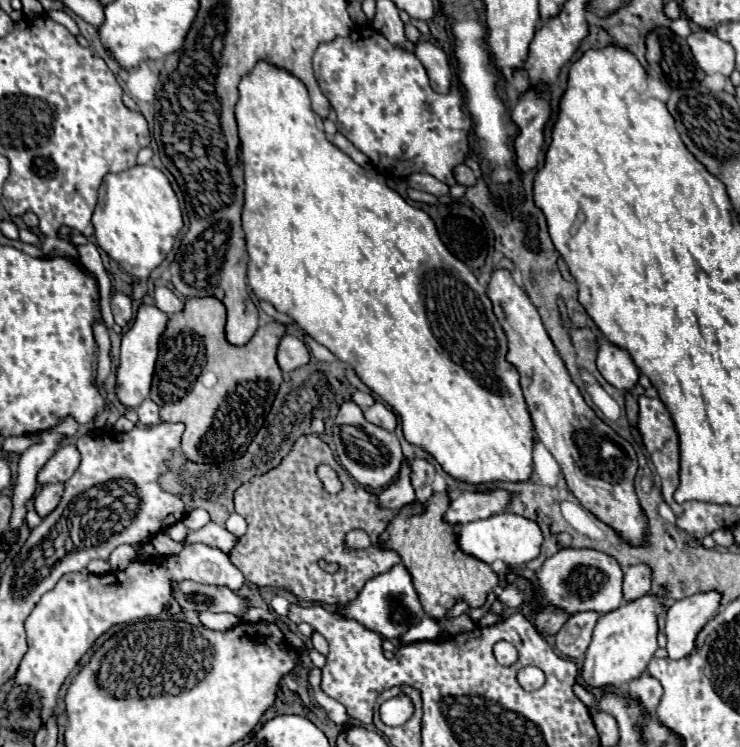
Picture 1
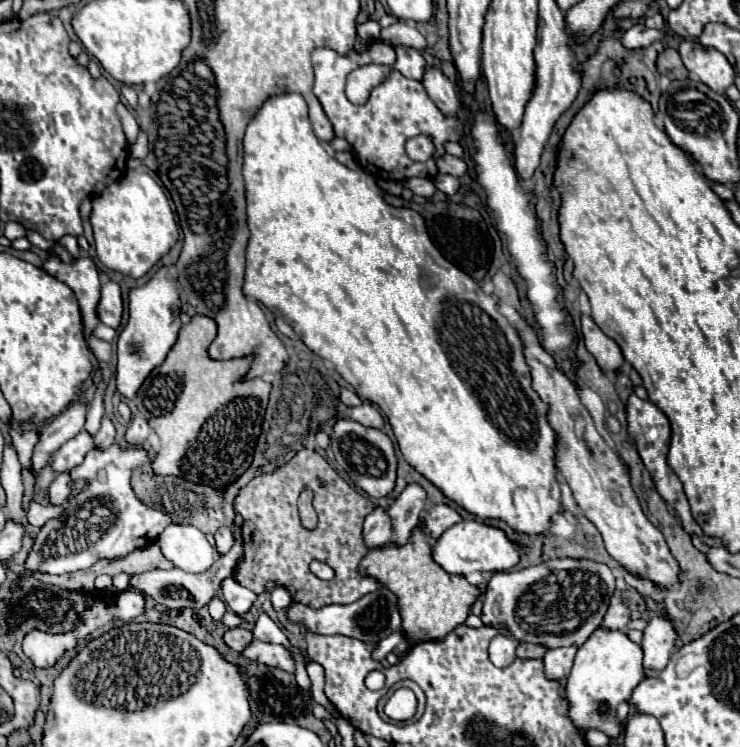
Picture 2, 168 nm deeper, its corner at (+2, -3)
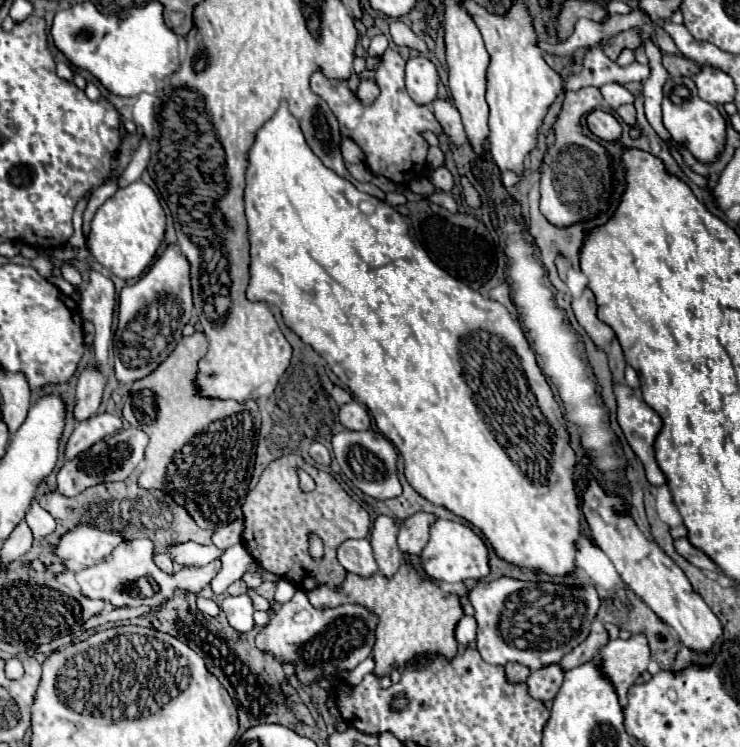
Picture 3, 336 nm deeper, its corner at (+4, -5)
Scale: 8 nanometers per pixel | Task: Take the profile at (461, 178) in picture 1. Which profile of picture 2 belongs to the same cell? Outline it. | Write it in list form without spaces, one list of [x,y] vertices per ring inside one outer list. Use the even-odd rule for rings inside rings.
[[[442,154],[436,160],[436,164],[438,164],[438,170],[442,174],[450,174],[450,176],[456,176],[456,178],[460,178],[460,176],[466,174],[466,162],[462,158],[452,156],[452,154]]]

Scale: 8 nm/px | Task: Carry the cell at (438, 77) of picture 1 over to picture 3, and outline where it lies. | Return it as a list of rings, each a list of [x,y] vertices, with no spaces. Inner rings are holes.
[[[436,98],[432,102],[432,112],[436,116],[436,120],[442,124],[446,136],[454,142],[454,144],[464,144],[466,142],[466,132],[462,126],[462,118],[458,108],[450,102],[450,100],[440,100]]]

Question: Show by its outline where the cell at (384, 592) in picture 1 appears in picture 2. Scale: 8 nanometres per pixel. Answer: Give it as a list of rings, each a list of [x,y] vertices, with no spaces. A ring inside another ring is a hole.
[[[380,588],[372,594],[366,594],[358,602],[352,602],[352,604],[344,604],[344,606],[332,604],[332,606],[322,606],[318,610],[310,608],[306,604],[294,602],[286,610],[286,618],[294,624],[304,626],[306,630],[310,630],[314,634],[342,634],[342,636],[350,636],[350,638],[356,638],[356,640],[362,640],[362,642],[372,642],[372,644],[376,644],[382,638],[396,632],[402,624],[402,618],[398,614],[396,598],[386,588]]]

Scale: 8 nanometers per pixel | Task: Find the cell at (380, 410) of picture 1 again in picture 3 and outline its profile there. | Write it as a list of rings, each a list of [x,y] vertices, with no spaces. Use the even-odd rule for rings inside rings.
[[[358,402],[344,404],[338,412],[338,418],[340,418],[342,426],[346,426],[348,430],[368,430],[370,428],[368,410],[364,406],[360,406]]]

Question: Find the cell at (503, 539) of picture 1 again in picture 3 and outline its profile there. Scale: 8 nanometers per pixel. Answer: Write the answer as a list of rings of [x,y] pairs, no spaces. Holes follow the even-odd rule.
[[[438,520],[432,526],[430,540],[420,554],[420,564],[432,580],[442,580],[442,582],[482,580],[490,574],[486,542],[478,534],[474,534],[470,526],[460,524],[460,522],[450,522],[450,520]]]

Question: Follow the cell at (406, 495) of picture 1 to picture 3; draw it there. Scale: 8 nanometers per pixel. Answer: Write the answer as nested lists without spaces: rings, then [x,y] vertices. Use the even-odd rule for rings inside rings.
[[[368,538],[346,540],[338,548],[338,562],[348,572],[354,572],[354,574],[360,574],[360,576],[370,576],[378,570],[376,560],[372,556],[372,544],[370,544]]]

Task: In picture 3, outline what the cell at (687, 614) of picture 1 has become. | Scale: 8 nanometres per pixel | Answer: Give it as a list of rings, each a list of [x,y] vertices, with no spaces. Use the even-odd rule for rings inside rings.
[[[632,634],[628,640],[610,640],[598,654],[598,660],[602,660],[602,672],[616,686],[622,708],[628,704],[628,688],[648,668],[650,658],[652,652],[648,648],[646,634]]]

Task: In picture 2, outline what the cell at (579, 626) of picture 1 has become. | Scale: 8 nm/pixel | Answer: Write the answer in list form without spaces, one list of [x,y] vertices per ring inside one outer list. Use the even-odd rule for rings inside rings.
[[[576,646],[548,650],[546,656],[542,658],[542,662],[544,662],[544,676],[548,680],[566,680],[568,674],[570,674],[576,650],[578,650]]]

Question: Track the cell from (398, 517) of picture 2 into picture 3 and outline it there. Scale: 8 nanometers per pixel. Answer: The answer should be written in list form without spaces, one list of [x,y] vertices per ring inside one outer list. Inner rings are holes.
[[[380,514],[374,522],[372,532],[370,532],[374,556],[376,556],[376,562],[378,562],[378,570],[384,576],[396,574],[398,566],[404,560],[404,556],[400,556],[400,548],[396,544],[396,528],[398,528],[398,522],[394,518],[388,518],[386,514]]]

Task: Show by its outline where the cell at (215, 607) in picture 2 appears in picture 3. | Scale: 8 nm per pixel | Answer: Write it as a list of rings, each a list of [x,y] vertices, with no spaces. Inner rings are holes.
[[[236,544],[232,548],[228,548],[222,556],[220,556],[220,562],[222,562],[222,570],[216,574],[216,578],[210,582],[210,588],[212,588],[212,594],[218,596],[218,594],[224,594],[226,588],[240,580],[242,574],[246,572],[248,564],[252,562],[252,556],[250,552],[246,550],[244,544]]]

